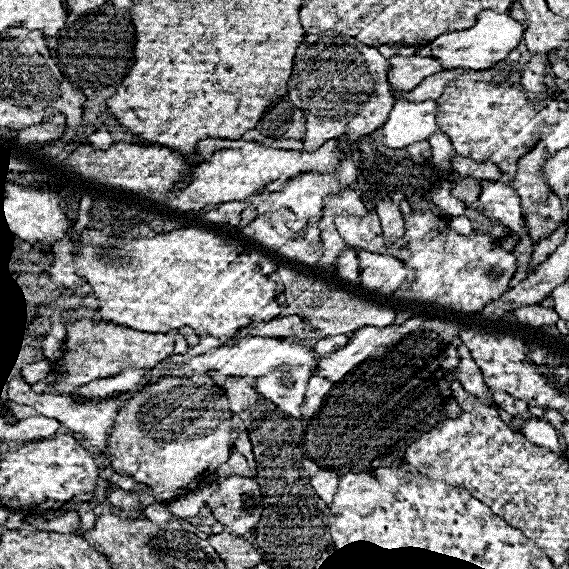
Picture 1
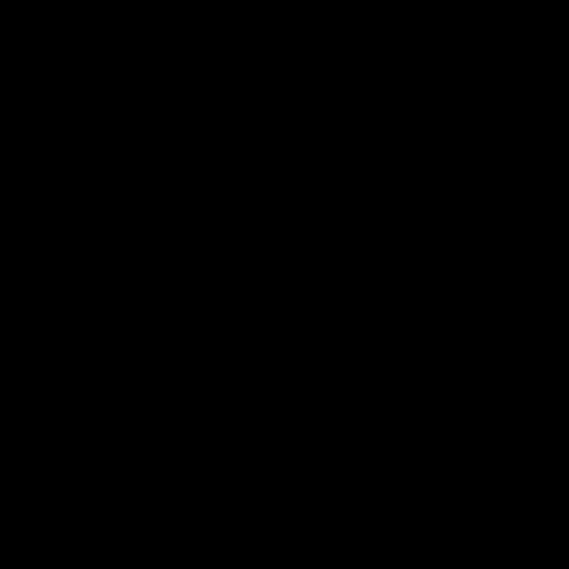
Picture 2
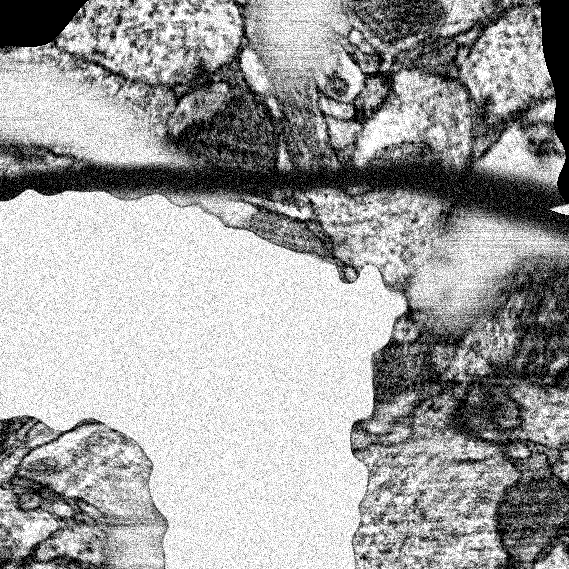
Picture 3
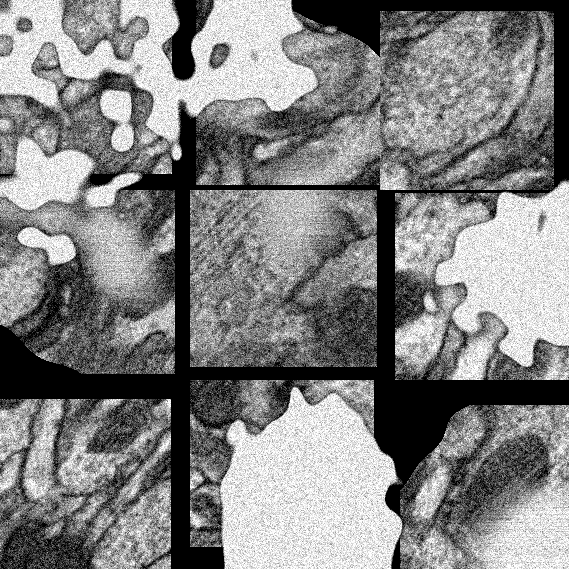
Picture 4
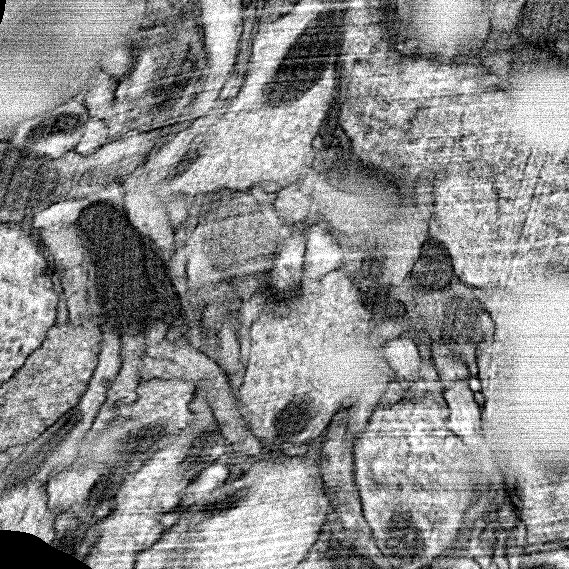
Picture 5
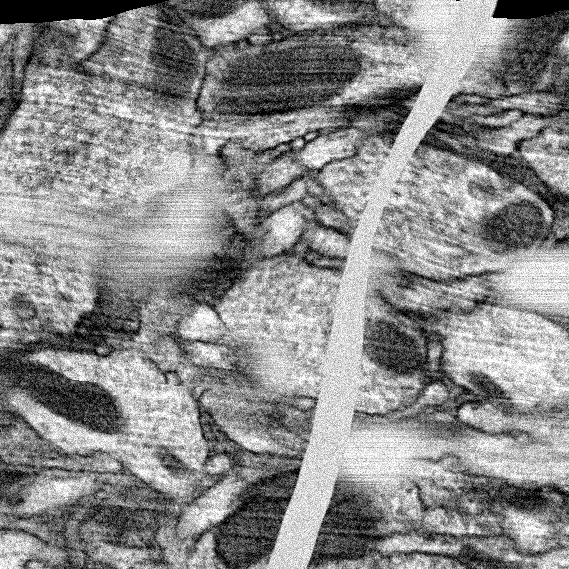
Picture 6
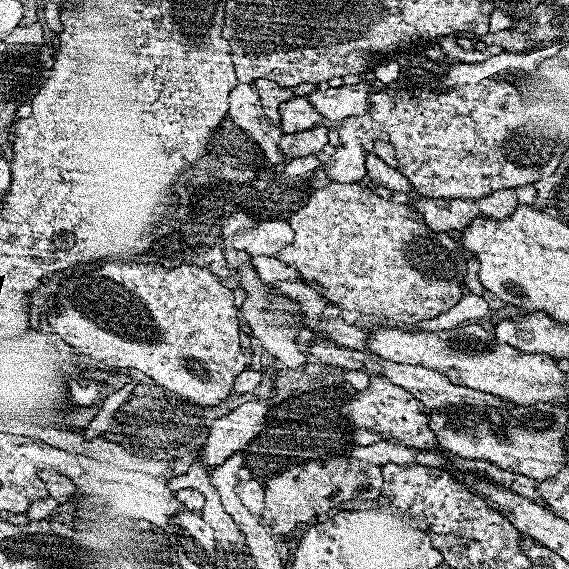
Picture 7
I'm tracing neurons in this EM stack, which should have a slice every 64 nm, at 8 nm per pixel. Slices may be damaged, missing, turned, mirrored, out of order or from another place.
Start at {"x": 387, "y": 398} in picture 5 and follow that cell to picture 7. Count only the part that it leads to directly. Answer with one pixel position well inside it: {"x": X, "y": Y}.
{"x": 384, "y": 151}

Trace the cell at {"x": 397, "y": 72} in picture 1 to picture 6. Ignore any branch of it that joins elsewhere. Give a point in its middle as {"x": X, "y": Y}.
{"x": 279, "y": 176}

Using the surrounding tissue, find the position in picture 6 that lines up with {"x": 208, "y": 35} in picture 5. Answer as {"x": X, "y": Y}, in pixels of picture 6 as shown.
{"x": 69, "y": 503}

